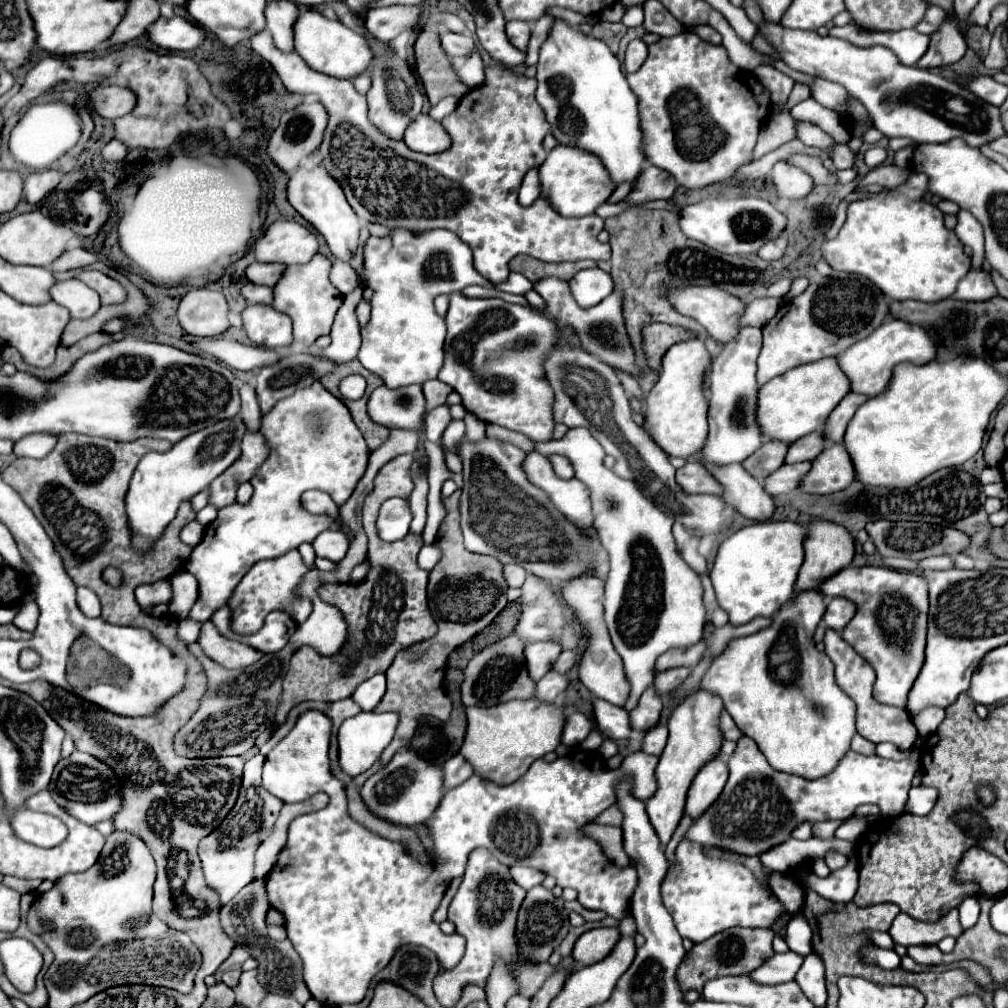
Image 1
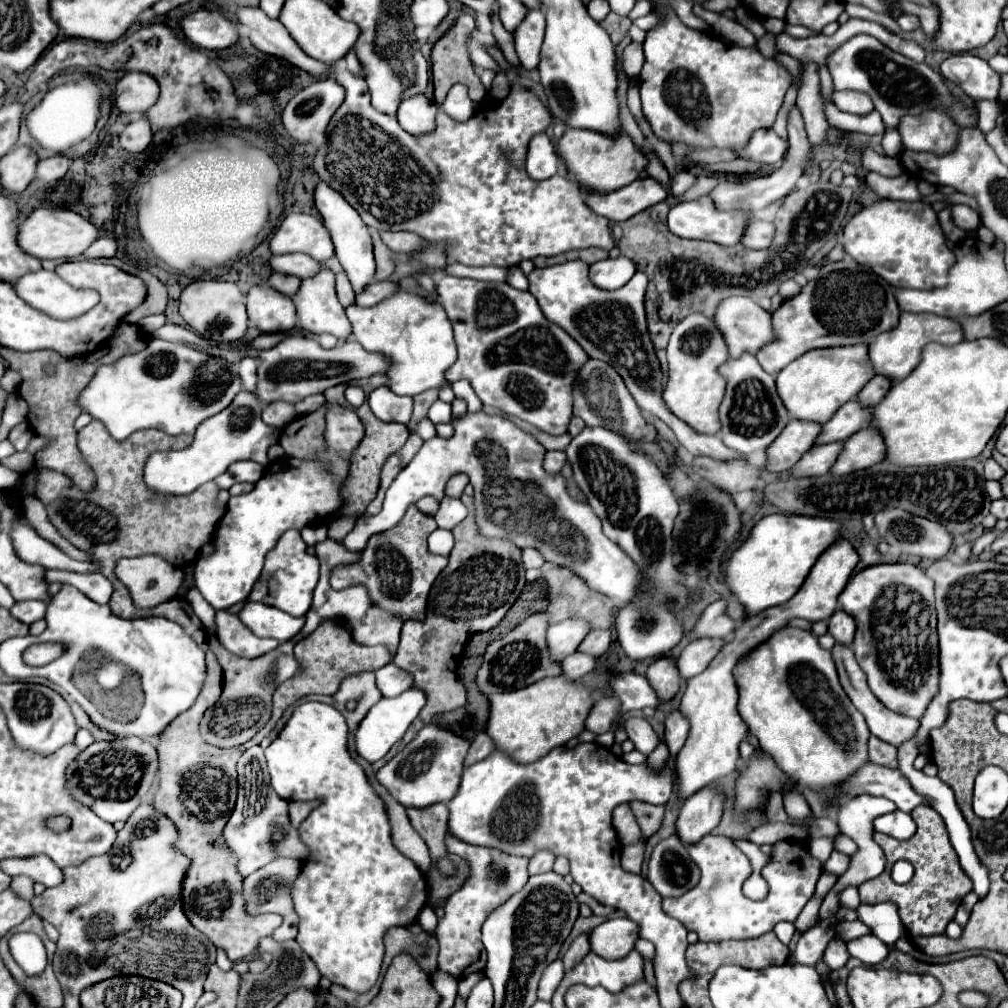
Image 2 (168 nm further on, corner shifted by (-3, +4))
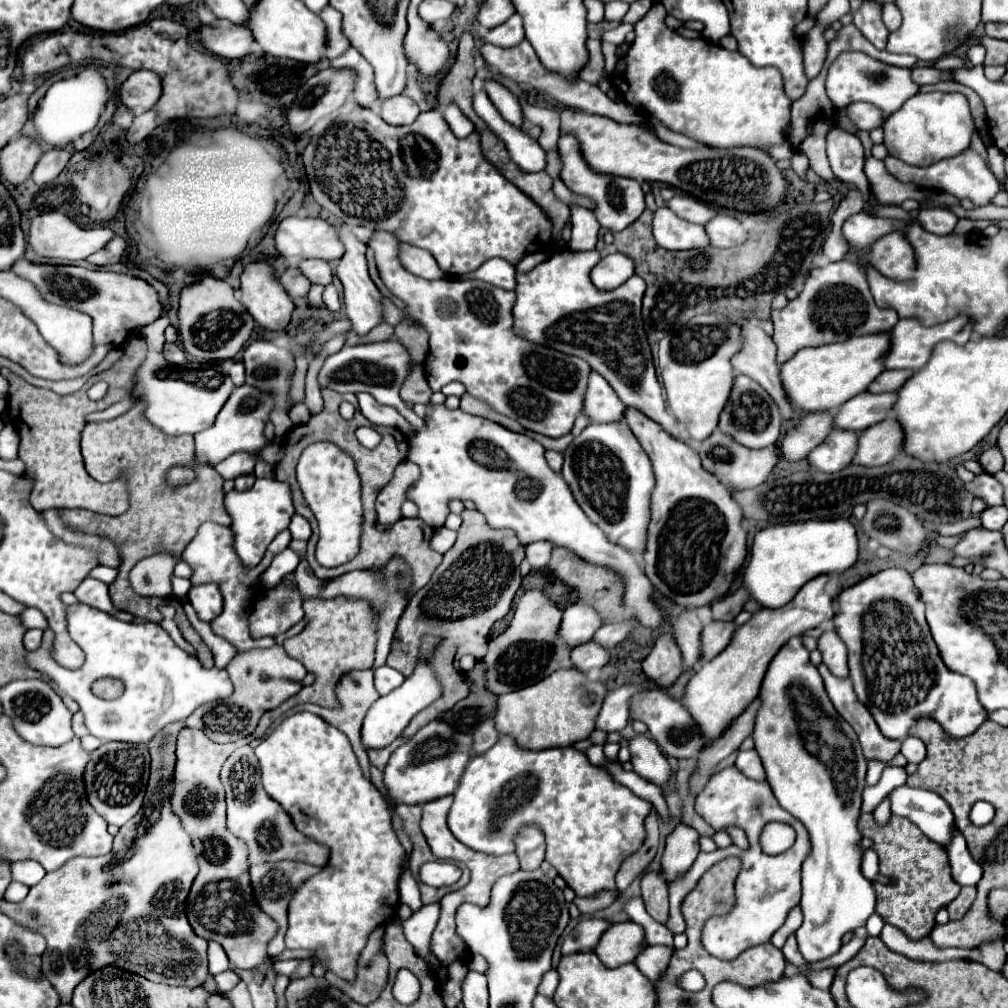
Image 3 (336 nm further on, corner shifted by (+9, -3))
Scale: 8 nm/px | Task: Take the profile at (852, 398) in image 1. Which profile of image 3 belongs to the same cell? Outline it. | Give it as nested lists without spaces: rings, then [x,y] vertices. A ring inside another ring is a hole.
[[[885,370],[881,372],[871,384],[869,384],[869,392],[871,394],[883,394],[883,392],[895,392],[903,386],[903,382],[911,376],[911,370]]]

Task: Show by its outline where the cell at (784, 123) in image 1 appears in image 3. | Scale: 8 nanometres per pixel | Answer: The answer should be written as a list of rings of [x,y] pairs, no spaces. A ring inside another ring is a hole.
[[[813,26],[813,30],[803,40],[803,64],[805,64],[805,76],[815,78],[823,66],[827,40],[823,38],[821,26]]]

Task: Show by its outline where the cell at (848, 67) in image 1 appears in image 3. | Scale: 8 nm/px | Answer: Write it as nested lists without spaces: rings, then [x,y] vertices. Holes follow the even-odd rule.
[[[841,52],[829,68],[825,88],[835,108],[843,108],[843,104],[849,104],[849,102],[869,102],[877,106],[881,112],[886,110],[883,112],[883,118],[889,118],[893,112],[897,112],[903,106],[905,100],[909,100],[919,92],[919,84],[911,80],[909,68],[883,64],[867,56],[865,52]],[[879,82],[883,82],[883,86]]]

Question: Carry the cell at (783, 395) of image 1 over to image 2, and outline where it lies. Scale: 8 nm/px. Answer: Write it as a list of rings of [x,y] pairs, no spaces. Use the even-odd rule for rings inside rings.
[[[847,345],[847,347],[827,347],[827,349],[811,349],[795,359],[791,365],[779,371],[777,389],[779,397],[787,405],[787,411],[801,421],[827,423],[833,413],[847,403],[875,377],[875,369],[869,359],[869,345]]]

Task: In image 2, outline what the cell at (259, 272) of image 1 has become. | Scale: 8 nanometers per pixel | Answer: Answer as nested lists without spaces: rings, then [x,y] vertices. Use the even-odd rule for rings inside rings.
[[[289,253],[289,255],[275,255],[271,259],[271,267],[279,273],[307,279],[307,277],[313,277],[319,273],[321,263],[305,253]]]

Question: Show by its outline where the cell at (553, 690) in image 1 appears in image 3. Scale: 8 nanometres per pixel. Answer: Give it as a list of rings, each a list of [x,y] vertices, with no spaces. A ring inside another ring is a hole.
[[[593,640],[571,650],[573,668],[577,668],[583,674],[587,674],[593,668],[603,668],[607,664],[607,660],[609,660],[609,652],[605,648],[601,648],[599,644],[595,644]]]

